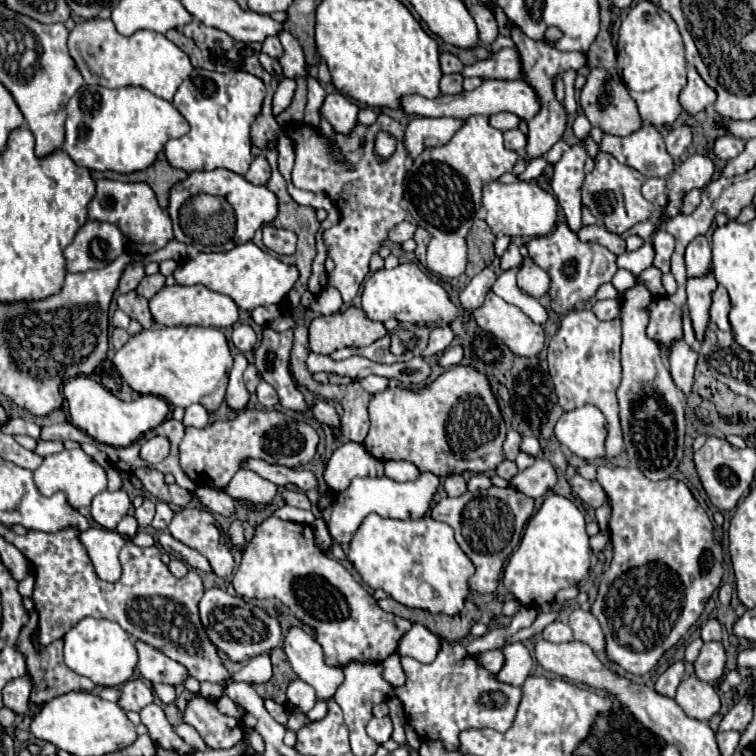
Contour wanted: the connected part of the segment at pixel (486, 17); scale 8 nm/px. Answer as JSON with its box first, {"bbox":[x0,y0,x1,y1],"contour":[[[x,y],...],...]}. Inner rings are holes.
{"bbox":[468,4,498,46],"contour":[[[472,4],[468,10],[470,10],[472,18],[476,20],[476,26],[480,32],[480,42],[484,46],[490,46],[498,36],[498,24],[496,24],[492,10],[488,6],[482,6],[482,4]]]}

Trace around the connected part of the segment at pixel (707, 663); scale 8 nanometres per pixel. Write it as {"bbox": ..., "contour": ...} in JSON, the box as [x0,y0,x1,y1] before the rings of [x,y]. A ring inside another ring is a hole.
{"bbox":[694,642,726,682],"contour":[[[706,642],[698,660],[694,662],[696,676],[704,682],[718,682],[724,676],[726,652],[720,642]]]}

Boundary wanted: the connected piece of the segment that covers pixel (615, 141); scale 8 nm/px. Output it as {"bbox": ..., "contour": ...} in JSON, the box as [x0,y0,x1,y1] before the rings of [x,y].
{"bbox":[600,124,674,178],"contour":[[[652,124],[642,126],[626,138],[604,134],[600,150],[612,154],[620,164],[632,166],[646,178],[666,178],[674,170],[674,158],[666,152],[664,136]]]}

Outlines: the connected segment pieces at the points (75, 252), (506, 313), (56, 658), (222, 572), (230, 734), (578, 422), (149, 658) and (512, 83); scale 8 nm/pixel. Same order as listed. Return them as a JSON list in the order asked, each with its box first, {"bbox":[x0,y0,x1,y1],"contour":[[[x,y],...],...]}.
[{"bbox":[64,220,124,272],"contour":[[[88,220],[74,236],[72,244],[64,248],[66,270],[86,272],[104,268],[124,252],[122,232],[108,222]]]},{"bbox":[474,292,544,358],"contour":[[[488,292],[484,304],[474,312],[474,320],[482,330],[502,340],[516,356],[532,358],[544,348],[544,328],[494,292]]]},{"bbox":[30,640,96,704],"contour":[[[54,640],[52,644],[36,650],[30,644],[30,674],[34,682],[34,690],[30,694],[30,702],[46,704],[48,700],[68,694],[72,690],[90,692],[96,684],[76,672],[72,672],[62,660],[62,640]]]},{"bbox":[168,508,234,578],"contour":[[[184,508],[174,514],[168,530],[176,540],[206,556],[216,576],[226,578],[232,574],[234,558],[230,552],[230,544],[216,528],[212,514],[208,514],[206,510]]]},{"bbox":[184,696,244,748],"contour":[[[196,696],[184,710],[184,722],[194,726],[210,748],[234,748],[244,738],[244,724],[218,712],[214,702]]]},{"bbox":[554,404,606,462],"contour":[[[586,404],[572,412],[564,412],[554,428],[554,434],[562,446],[566,446],[572,454],[584,458],[586,462],[606,458],[606,418],[592,404]]]},{"bbox":[136,640,188,686],"contour":[[[136,640],[136,650],[138,650],[138,670],[148,682],[164,682],[178,686],[188,678],[188,672],[182,664],[170,660],[164,656],[160,650]]]},{"bbox":[400,80,540,120],"contour":[[[484,80],[476,90],[472,92],[458,92],[458,94],[448,94],[448,96],[438,96],[434,100],[428,100],[418,94],[402,96],[400,98],[400,110],[408,116],[426,116],[426,118],[460,118],[466,120],[468,116],[492,116],[498,112],[512,112],[524,120],[530,120],[540,112],[540,98],[536,96],[536,90],[526,82],[526,80]]]}]

